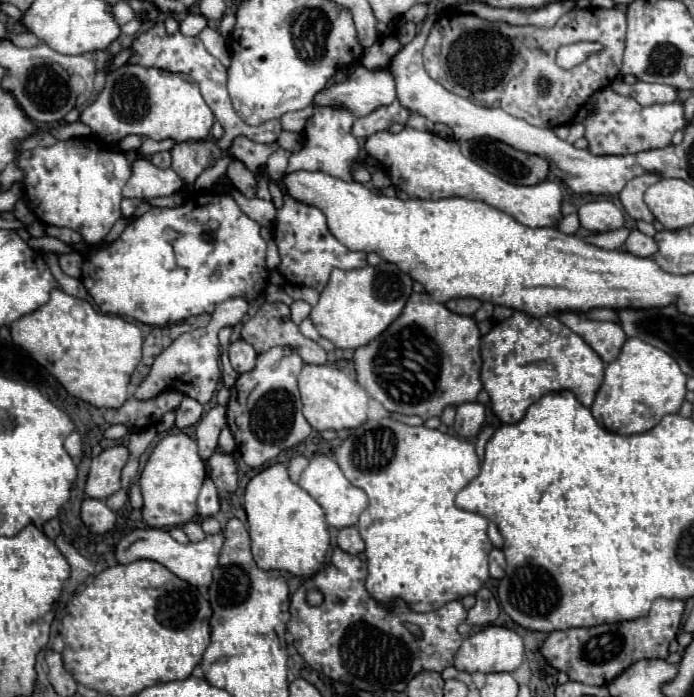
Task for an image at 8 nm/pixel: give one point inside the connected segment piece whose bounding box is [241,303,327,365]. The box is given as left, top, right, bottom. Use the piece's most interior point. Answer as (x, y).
(272, 325)

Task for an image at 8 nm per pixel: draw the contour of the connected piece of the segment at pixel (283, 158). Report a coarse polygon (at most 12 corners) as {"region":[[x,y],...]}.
{"region":[[277,149],[267,161],[267,177],[281,187],[291,153]]}

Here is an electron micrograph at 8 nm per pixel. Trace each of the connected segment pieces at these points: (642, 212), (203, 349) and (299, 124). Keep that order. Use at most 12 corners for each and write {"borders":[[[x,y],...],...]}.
{"borders":[[[645,173],[631,179],[619,193],[633,219],[655,221],[643,193],[661,177]],[[227,299],[211,323],[177,337],[133,391],[151,399],[167,387],[211,401],[219,381],[219,339],[247,313]],[[317,105],[285,113],[281,125],[285,131],[303,131]]]}

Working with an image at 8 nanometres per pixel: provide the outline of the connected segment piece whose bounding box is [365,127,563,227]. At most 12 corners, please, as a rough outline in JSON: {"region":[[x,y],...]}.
{"region":[[405,127],[365,139],[409,197],[481,199],[527,227],[557,227],[555,181],[507,183],[457,141]]}

